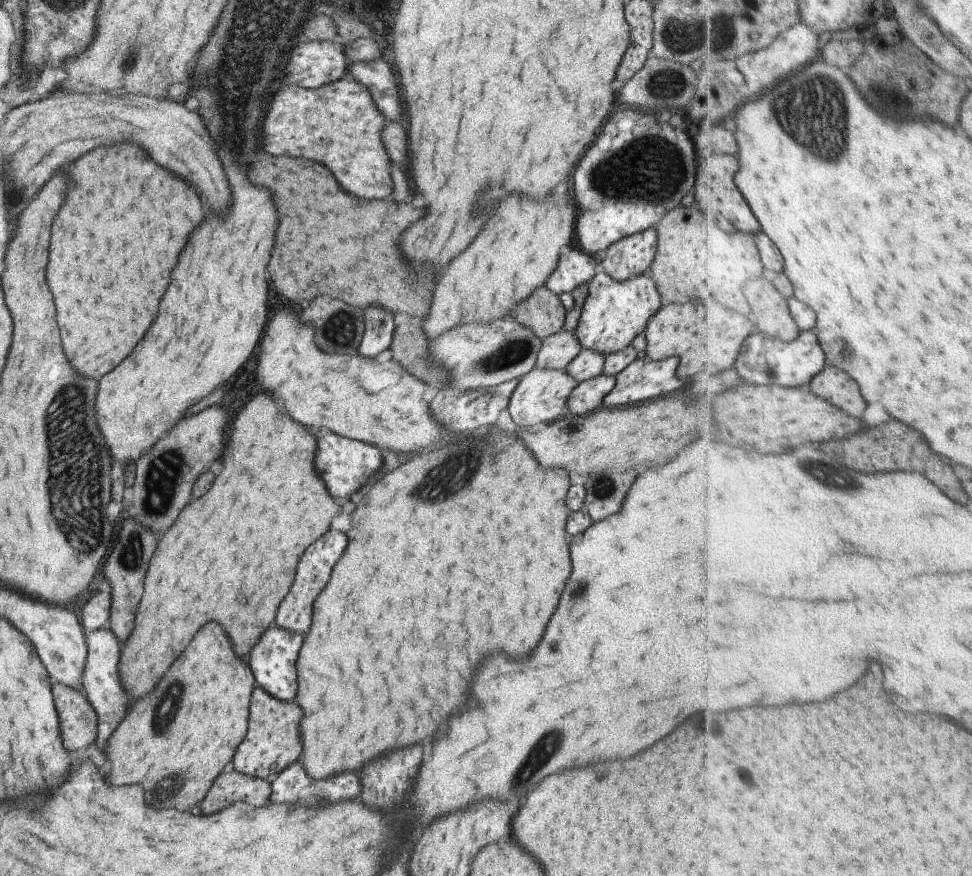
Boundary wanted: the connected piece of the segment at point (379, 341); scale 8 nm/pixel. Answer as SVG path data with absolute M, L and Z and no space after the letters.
M371 306L371 308L365 308L363 322L365 322L365 332L362 334L356 354L365 358L375 358L391 344L393 320L391 320L391 314L387 314L385 310Z

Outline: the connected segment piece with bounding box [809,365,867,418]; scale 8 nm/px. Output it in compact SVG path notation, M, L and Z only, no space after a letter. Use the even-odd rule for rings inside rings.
M826 365L809 387L817 396L831 401L831 404L835 404L855 418L862 418L865 414L867 402L859 390L859 384L847 372L835 366Z

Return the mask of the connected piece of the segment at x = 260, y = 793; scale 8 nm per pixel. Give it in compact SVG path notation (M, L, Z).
M224 768L200 801L200 810L211 814L231 804L245 802L253 808L265 806L269 798L269 781Z

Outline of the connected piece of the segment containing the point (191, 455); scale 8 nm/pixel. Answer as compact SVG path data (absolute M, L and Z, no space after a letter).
M217 406L179 420L153 444L151 452L139 456L135 462L135 480L131 486L133 496L127 506L127 514L135 518L135 522L151 528L156 537L160 537L173 524L179 510L187 504L195 478L199 478L199 474L205 472L215 458L219 458L223 448L223 420L227 420L227 414Z

